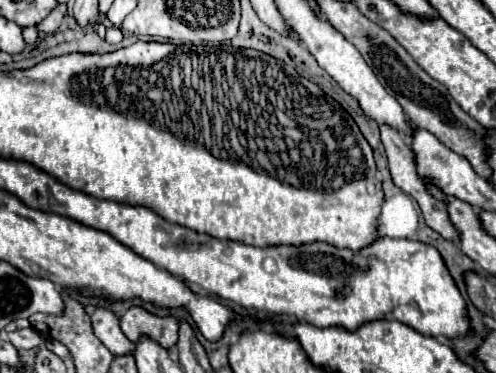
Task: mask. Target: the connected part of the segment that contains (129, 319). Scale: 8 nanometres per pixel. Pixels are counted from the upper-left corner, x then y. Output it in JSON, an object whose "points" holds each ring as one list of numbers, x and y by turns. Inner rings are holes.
{"points":[[130,308,124,314,120,328,124,336,134,344,142,336,148,336,150,340,158,342,162,348,172,348,178,342,178,322,172,316,158,318,142,308]]}

